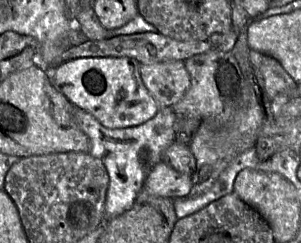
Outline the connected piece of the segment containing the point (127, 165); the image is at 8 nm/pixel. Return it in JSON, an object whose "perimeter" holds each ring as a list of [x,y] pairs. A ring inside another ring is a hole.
{"perimeter":[[[74,106],[75,125],[80,128],[90,140],[89,154],[100,159],[109,175],[109,186],[105,203],[105,219],[110,219],[130,209],[144,187],[148,171],[162,162],[164,151],[176,141],[175,123],[177,115],[172,107],[160,107],[154,117],[145,123],[126,127],[108,128],[91,113]],[[141,152],[146,152],[145,163]]]}

